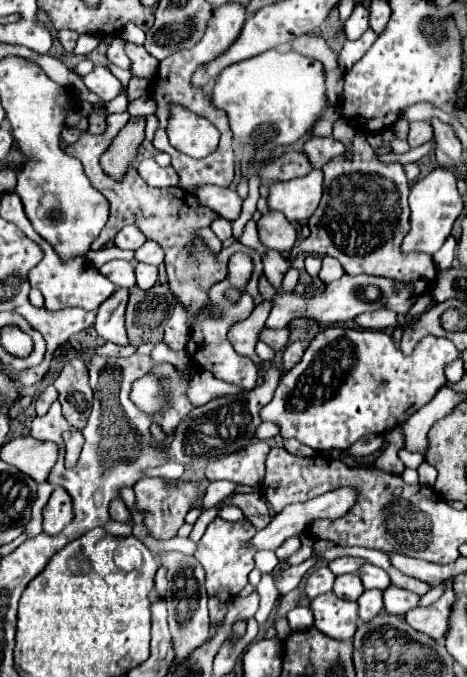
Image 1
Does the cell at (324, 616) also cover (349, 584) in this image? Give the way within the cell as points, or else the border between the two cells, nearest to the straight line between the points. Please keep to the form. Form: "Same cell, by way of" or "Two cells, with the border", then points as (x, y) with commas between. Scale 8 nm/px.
Two cells, with the border (332, 592), (341, 599), (357, 602)

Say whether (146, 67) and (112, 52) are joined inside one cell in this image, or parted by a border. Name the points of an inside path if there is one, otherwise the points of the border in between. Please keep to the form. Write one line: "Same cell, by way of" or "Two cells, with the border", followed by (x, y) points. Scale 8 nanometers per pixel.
Two cells, with the border (125, 41), (125, 53), (127, 54), (127, 57), (129, 57), (129, 59), (131, 60), (130, 70)

